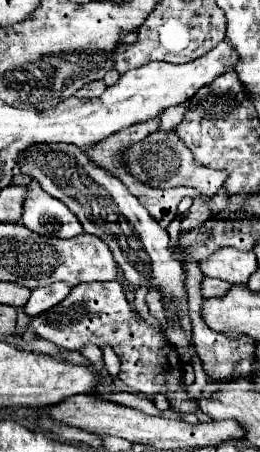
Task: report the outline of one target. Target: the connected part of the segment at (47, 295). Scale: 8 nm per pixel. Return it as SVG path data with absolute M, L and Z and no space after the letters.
M57 282L51 286L37 288L31 292L29 302L25 304L25 312L29 316L37 316L37 314L49 310L51 306L59 304L63 298L67 298L69 292L71 292L71 284L67 284L67 282Z

